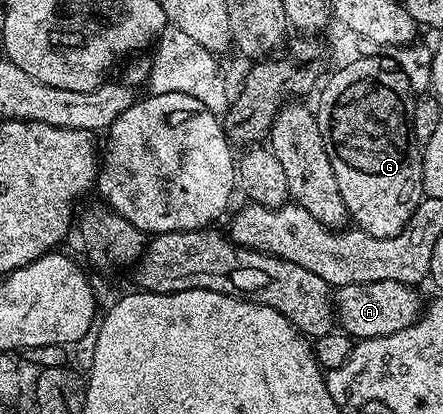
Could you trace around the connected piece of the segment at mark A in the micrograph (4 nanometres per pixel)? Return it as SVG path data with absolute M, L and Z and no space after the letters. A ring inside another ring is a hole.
M366 282L342 286L334 296L339 327L356 342L398 334L398 330L406 330L406 326L420 318L422 303L416 292L419 291L413 285L402 282Z

